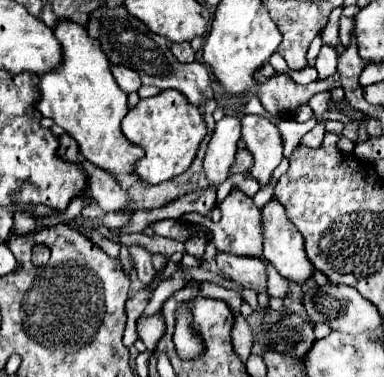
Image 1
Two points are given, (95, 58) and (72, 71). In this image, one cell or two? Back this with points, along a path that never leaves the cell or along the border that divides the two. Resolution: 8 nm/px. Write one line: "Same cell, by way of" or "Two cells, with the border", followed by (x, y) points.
Same cell, by way of (82, 60)

